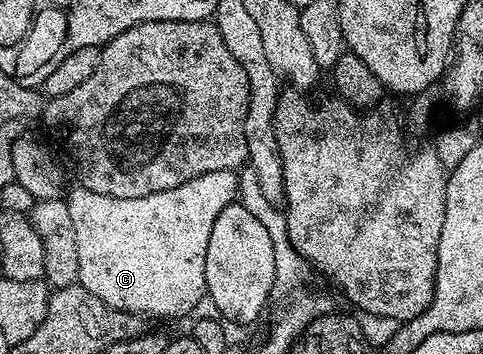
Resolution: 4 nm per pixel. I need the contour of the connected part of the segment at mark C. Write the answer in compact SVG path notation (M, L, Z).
M232 171L203 173L203 177L195 177L175 189L134 199L91 193L91 189L80 185L74 188L73 192L68 192L67 202L71 209L71 221L75 225L75 246L79 252L77 283L116 311L131 311L142 317L159 315L163 319L191 316L199 299L207 295L207 241L211 241L215 217L219 217L219 213L223 213L223 209L238 198L238 176Z

